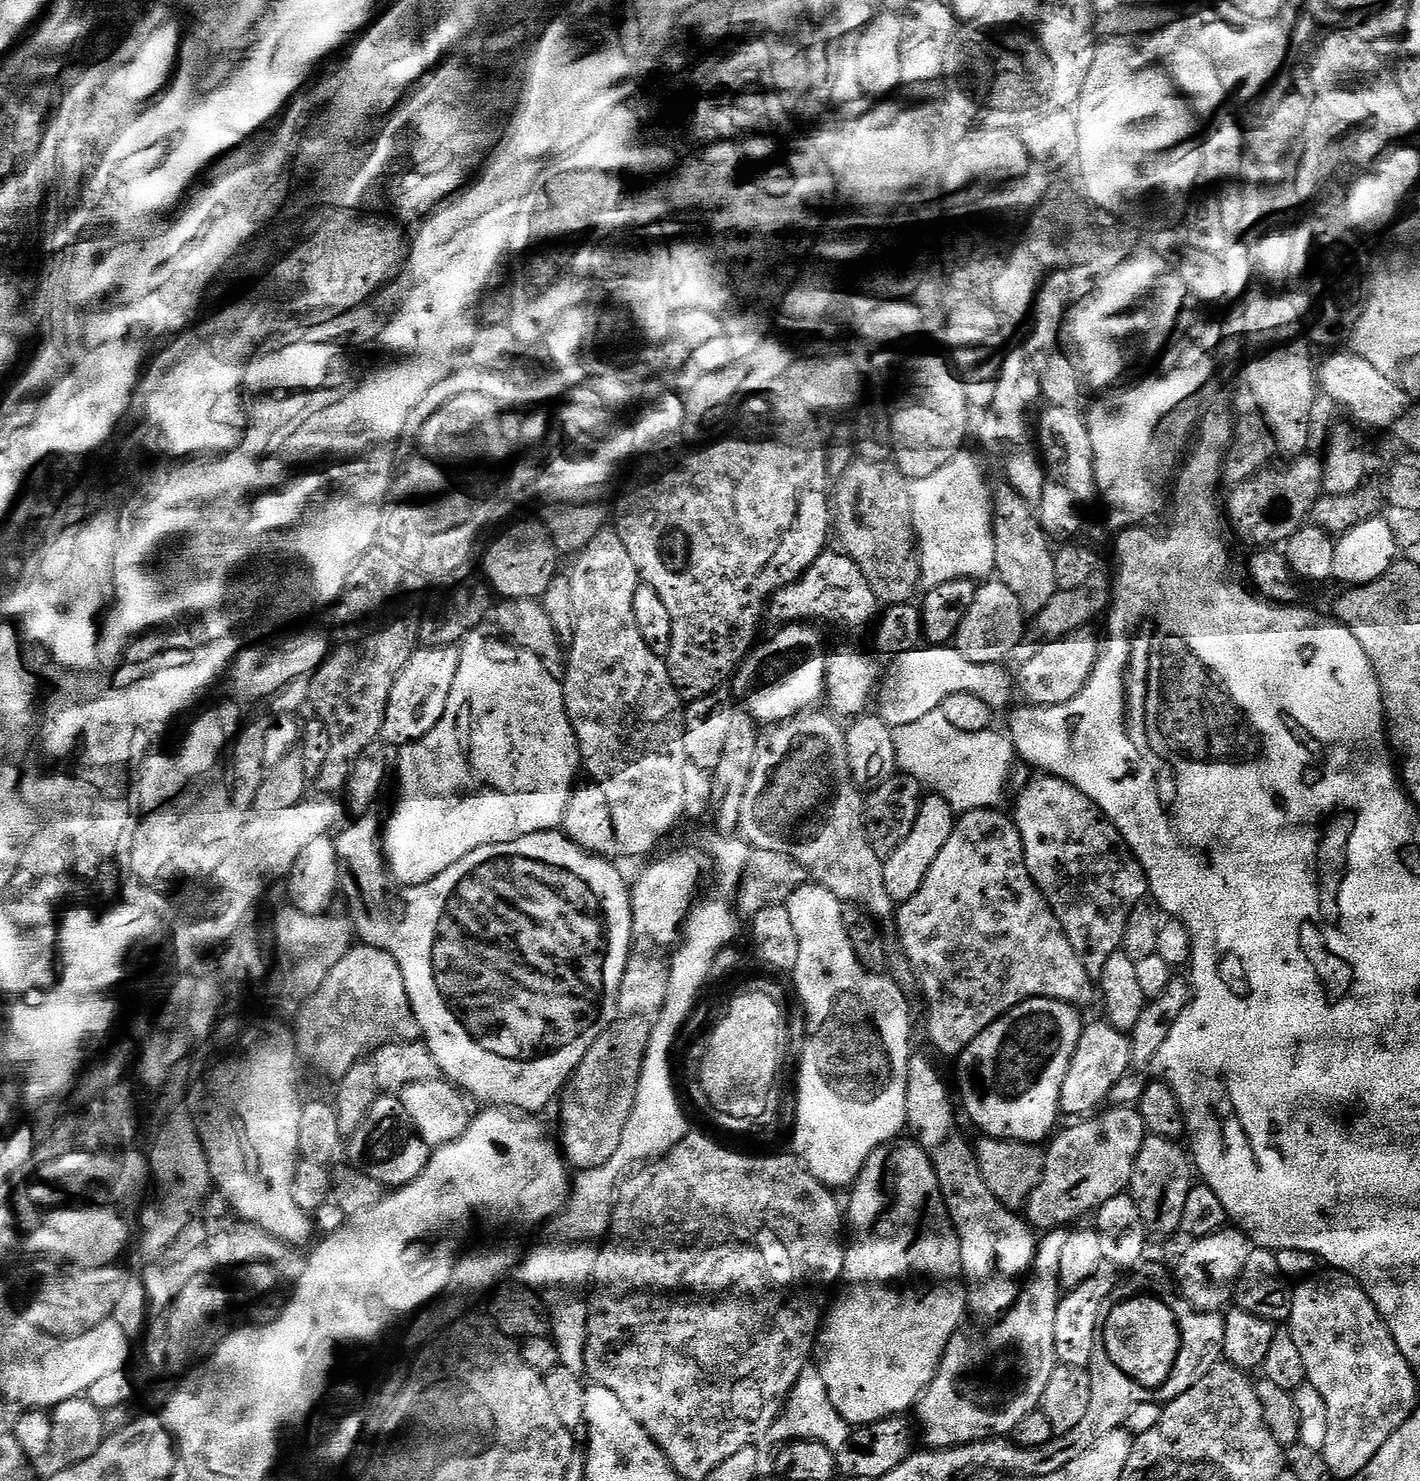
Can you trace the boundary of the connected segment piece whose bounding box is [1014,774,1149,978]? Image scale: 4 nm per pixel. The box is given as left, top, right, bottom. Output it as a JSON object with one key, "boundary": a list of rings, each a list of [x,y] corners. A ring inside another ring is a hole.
{"boundary":[[[1036,774],[1016,796],[1014,819],[1022,838],[1030,878],[1058,918],[1066,938],[1070,938],[1070,946],[1074,946],[1074,954],[1078,954],[1082,966],[1086,966],[1086,974],[1099,978],[1110,954],[1121,951],[1130,910],[1149,895],[1148,879],[1142,866],[1123,834],[1108,821],[1103,810],[1082,794],[1082,790],[1059,776]]]}

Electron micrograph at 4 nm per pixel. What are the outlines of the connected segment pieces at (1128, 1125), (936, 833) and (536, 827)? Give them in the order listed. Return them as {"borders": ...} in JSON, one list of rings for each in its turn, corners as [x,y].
{"borders":[[[[1139,1107],[1107,1108],[1079,1122],[1069,1123],[1072,1124],[1069,1128],[1061,1127],[1051,1137],[1047,1145],[1049,1148],[1044,1152],[1044,1169],[1040,1175],[1040,1181],[1022,1205],[1022,1215],[1033,1229],[1056,1230],[1061,1226],[1068,1226],[1064,1224],[1086,1215],[1087,1212],[1095,1213],[1101,1204],[1121,1195],[1131,1185],[1134,1162],[1138,1156],[1138,1150],[1142,1148],[1145,1136],[1149,1135],[1148,1127],[1142,1122]]],[[[928,794],[921,799],[918,818],[914,818],[914,830],[902,841],[902,846],[889,856],[883,857],[884,869],[882,878],[886,881],[886,894],[894,902],[903,902],[914,898],[926,882],[926,874],[930,874],[930,866],[934,866],[934,858],[942,851],[942,846],[950,842],[950,834],[954,834],[958,813],[944,800],[943,796]]],[[[473,630],[464,637],[459,645],[460,661],[458,662],[458,675],[454,678],[454,686],[450,690],[450,702],[446,702],[446,714],[442,714],[442,718],[438,722],[438,726],[434,726],[432,730],[414,744],[405,744],[399,749],[400,752],[400,797],[396,800],[396,809],[392,812],[388,824],[382,828],[382,847],[384,850],[384,858],[387,867],[390,869],[391,875],[397,881],[409,884],[425,884],[427,880],[432,880],[438,874],[442,874],[442,870],[446,870],[450,866],[454,866],[454,862],[458,862],[458,858],[462,858],[466,854],[470,854],[470,850],[478,850],[478,846],[486,846],[487,844],[497,844],[498,842],[506,842],[507,840],[517,840],[526,834],[534,834],[535,832],[550,832],[559,829],[564,823],[564,815],[566,814],[566,806],[572,797],[572,790],[577,783],[576,775],[581,775],[582,765],[580,763],[580,747],[576,741],[576,735],[572,729],[572,723],[566,712],[566,702],[564,701],[564,686],[559,675],[556,676],[551,672],[549,665],[541,660],[534,652],[527,652],[524,648],[510,646],[507,639],[501,638],[499,635],[487,636],[484,632]]]]}

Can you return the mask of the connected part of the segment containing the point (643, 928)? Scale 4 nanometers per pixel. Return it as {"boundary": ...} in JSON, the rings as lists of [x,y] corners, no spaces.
{"boundary":[[[684,848],[681,852],[672,852],[669,856],[664,856],[661,860],[656,860],[652,865],[649,866],[648,869],[645,870],[644,873],[641,874],[640,877],[636,880],[636,885],[631,885],[630,895],[632,897],[632,931],[635,933],[637,937],[640,936],[644,940],[653,940],[656,944],[672,944],[675,945],[677,943],[678,937],[681,935],[682,929],[684,927],[684,921],[688,918],[688,913],[692,911],[694,907],[694,899],[692,900],[692,895],[696,892],[696,887],[700,884],[700,875],[704,872],[704,860],[706,864],[706,856],[703,851],[695,852],[692,848]]]}

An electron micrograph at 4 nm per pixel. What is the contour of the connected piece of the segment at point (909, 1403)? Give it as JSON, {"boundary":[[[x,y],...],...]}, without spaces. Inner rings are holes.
{"boundary":[[[896,1142],[891,1147],[879,1148],[865,1162],[864,1169],[860,1172],[860,1177],[855,1184],[851,1185],[852,1201],[846,1204],[846,1220],[852,1223],[852,1240],[847,1245],[844,1254],[844,1274],[842,1285],[844,1289],[840,1292],[840,1297],[836,1300],[836,1305],[832,1309],[827,1309],[820,1325],[819,1333],[816,1337],[814,1349],[814,1364],[822,1374],[822,1382],[826,1382],[826,1394],[830,1394],[830,1402],[834,1402],[834,1410],[842,1414],[844,1421],[849,1426],[863,1426],[873,1424],[879,1420],[899,1417],[904,1411],[911,1409],[916,1401],[920,1399],[920,1394],[924,1387],[932,1381],[936,1373],[936,1367],[940,1364],[940,1358],[944,1353],[944,1347],[952,1339],[953,1334],[961,1327],[960,1319],[966,1313],[966,1292],[961,1284],[960,1270],[960,1240],[954,1235],[951,1220],[944,1206],[944,1200],[940,1197],[940,1187],[938,1178],[934,1174],[932,1164],[928,1160],[927,1154],[923,1152],[920,1145],[915,1142],[900,1144]]]}

